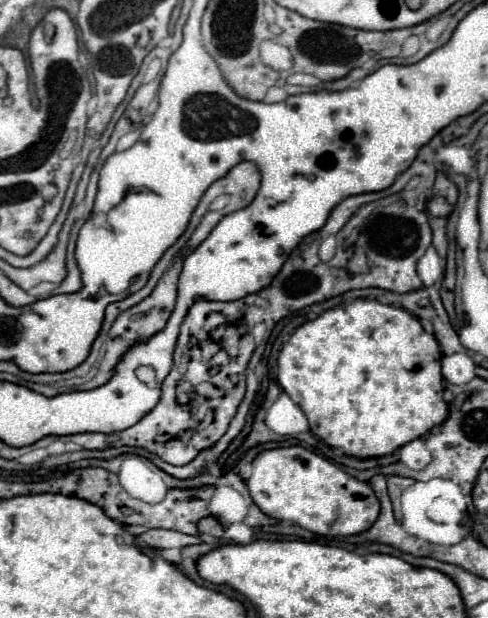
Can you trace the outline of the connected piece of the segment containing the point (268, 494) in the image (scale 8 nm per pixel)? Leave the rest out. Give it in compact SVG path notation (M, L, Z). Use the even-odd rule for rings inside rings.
M303 446L263 450L253 460L253 474L247 480L253 502L275 520L289 520L321 536L353 536L369 530L381 512L375 490L329 460Z

